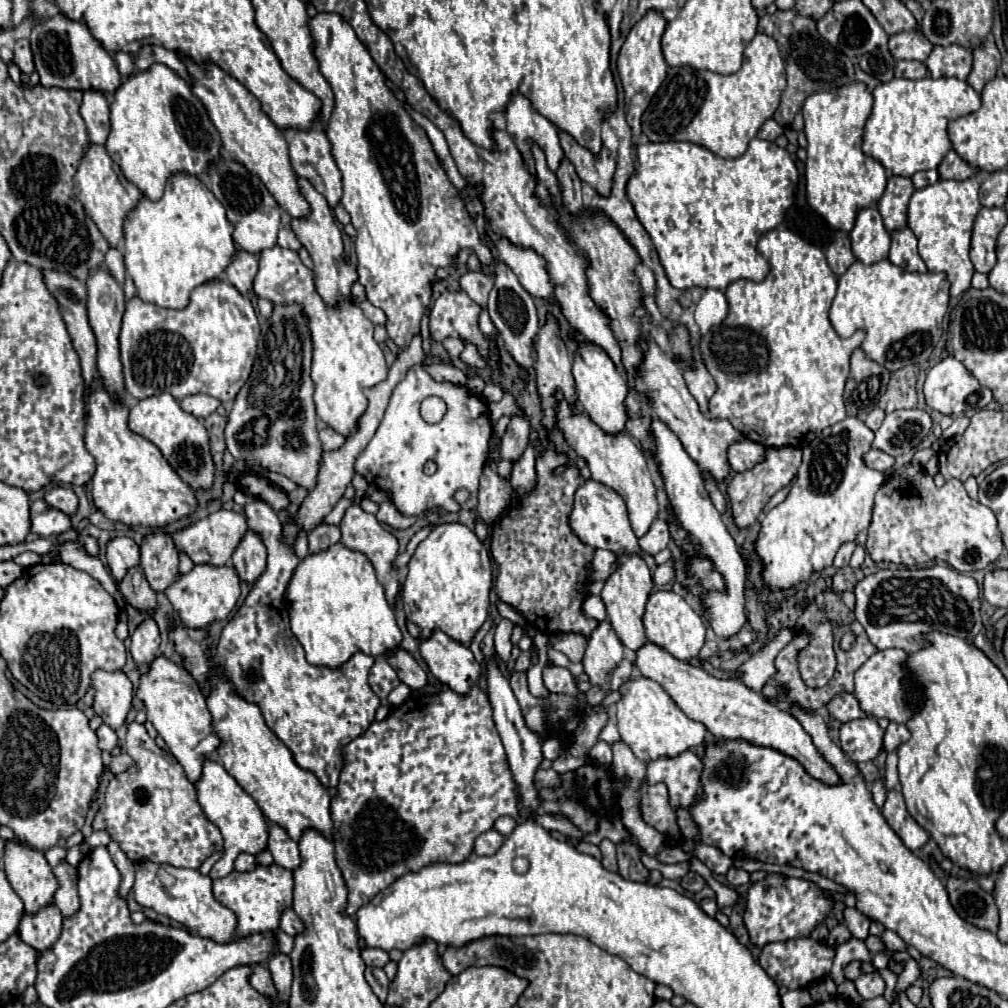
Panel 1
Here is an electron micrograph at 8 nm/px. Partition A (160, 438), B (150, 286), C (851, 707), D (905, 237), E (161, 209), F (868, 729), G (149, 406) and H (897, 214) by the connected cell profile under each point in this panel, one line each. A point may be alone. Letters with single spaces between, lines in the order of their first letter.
A G
B E
C
D
F
H

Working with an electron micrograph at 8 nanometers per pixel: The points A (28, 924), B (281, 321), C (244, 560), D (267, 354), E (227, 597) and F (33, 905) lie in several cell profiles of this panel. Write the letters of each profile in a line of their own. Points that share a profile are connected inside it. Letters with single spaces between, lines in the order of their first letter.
A
B D
C
E
F

